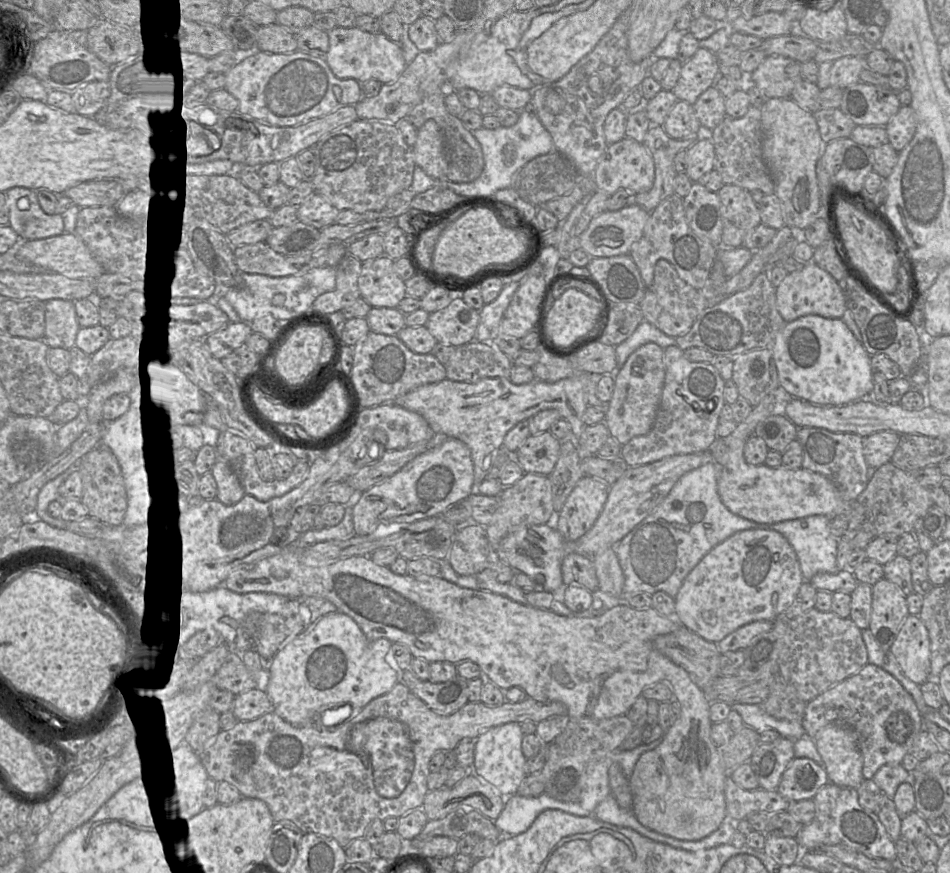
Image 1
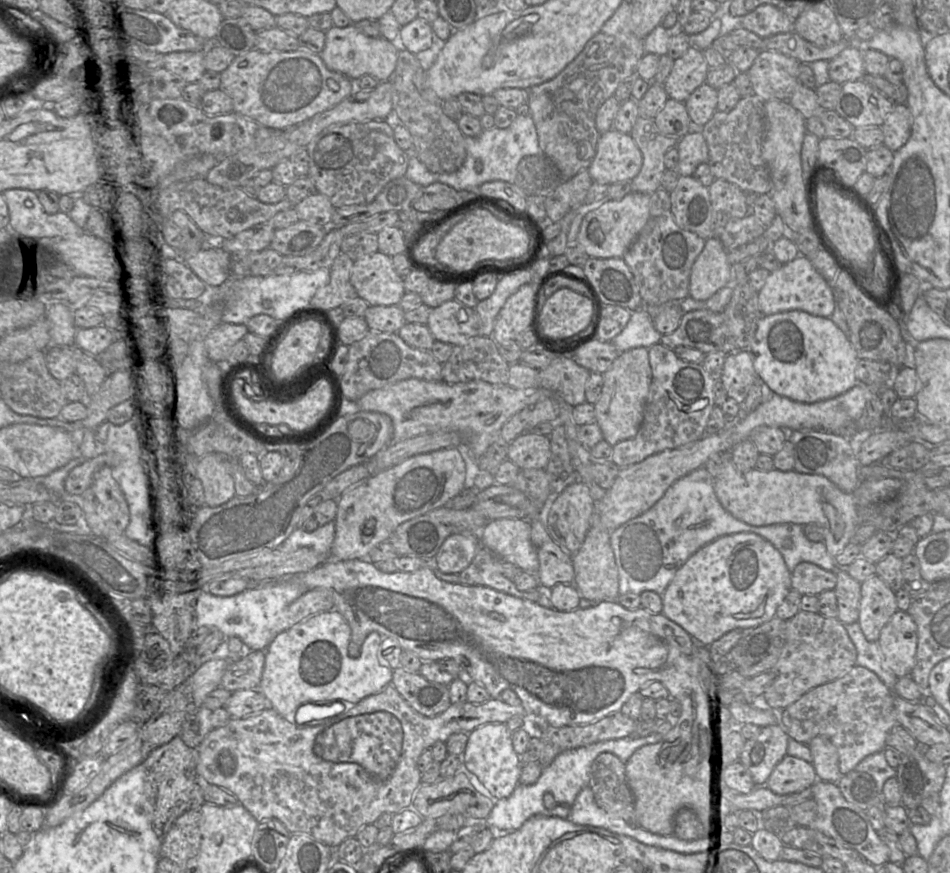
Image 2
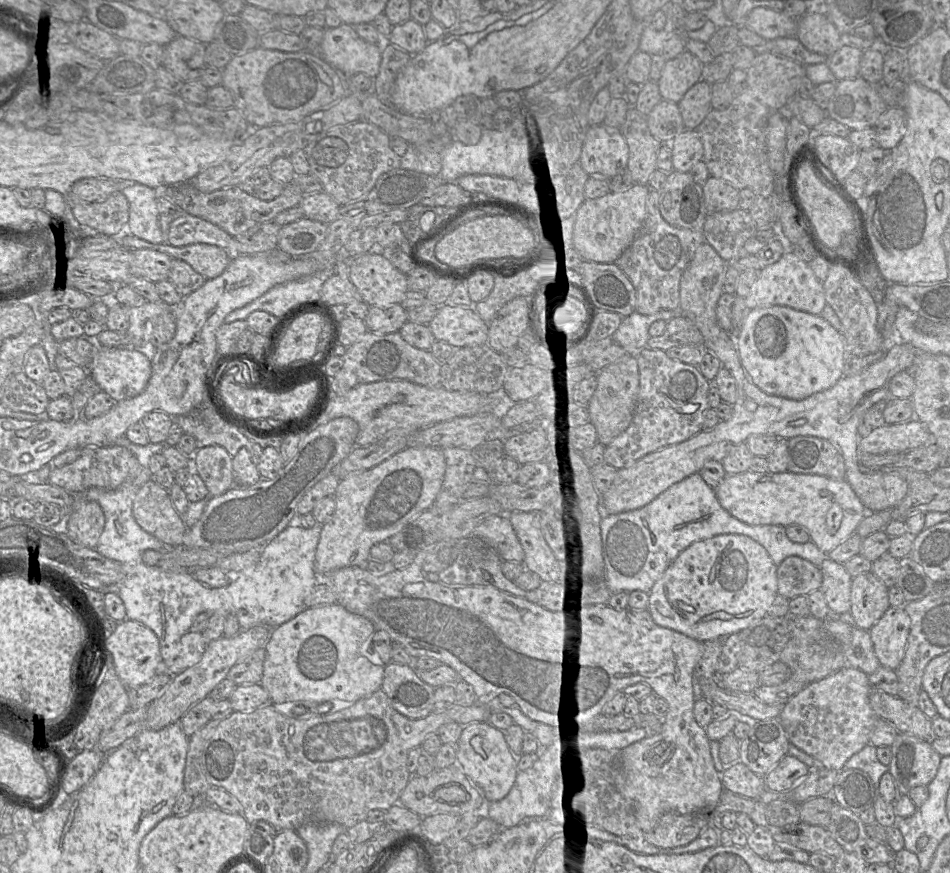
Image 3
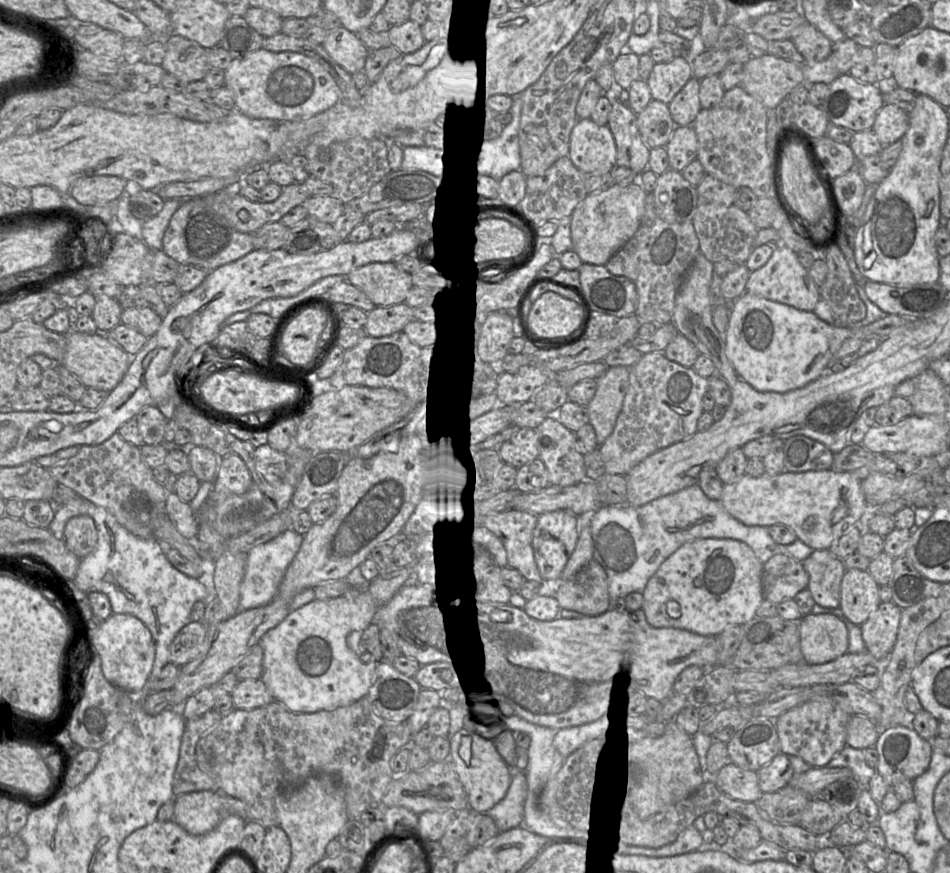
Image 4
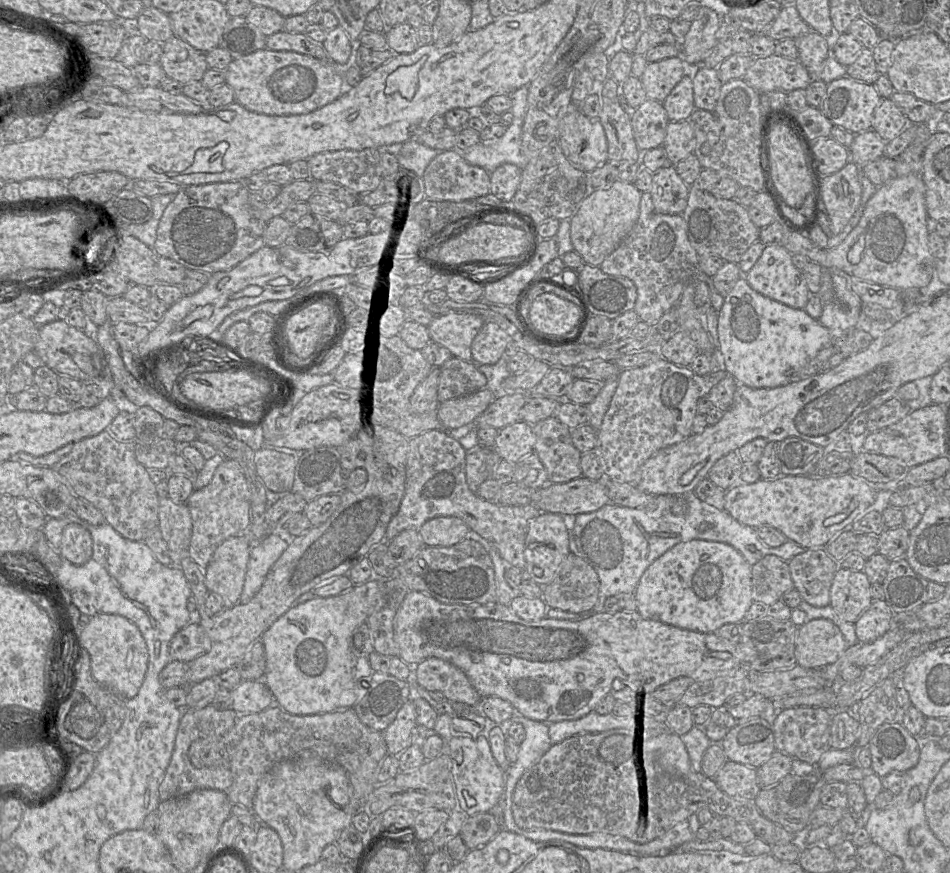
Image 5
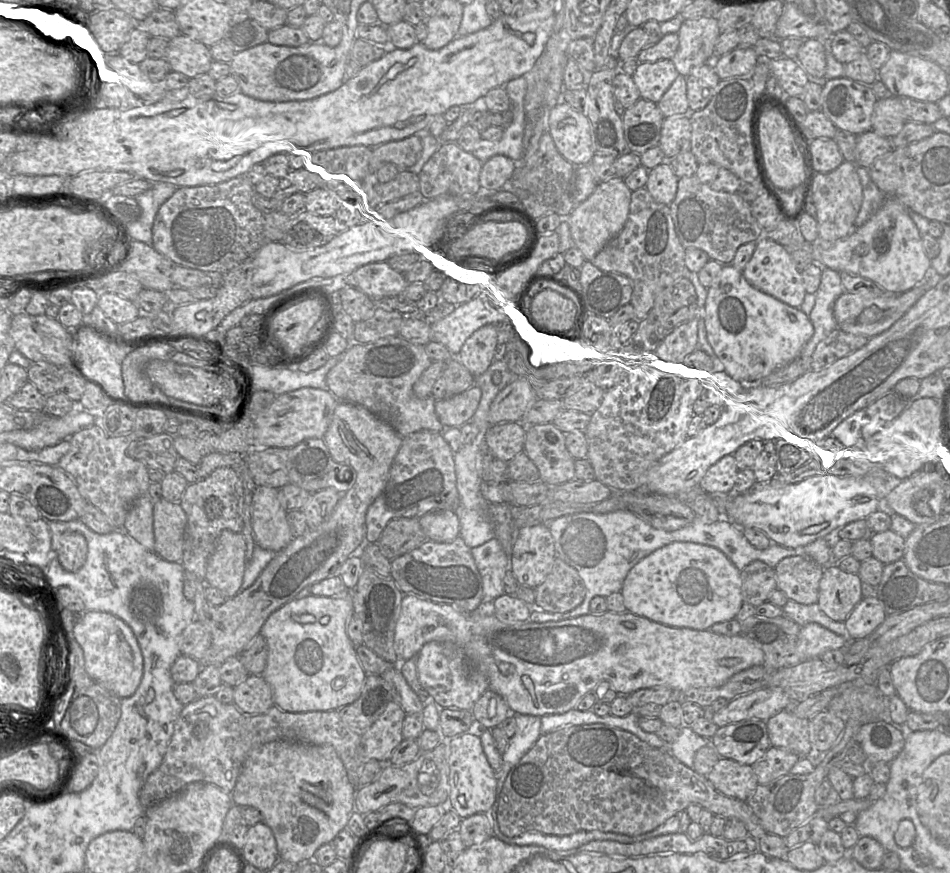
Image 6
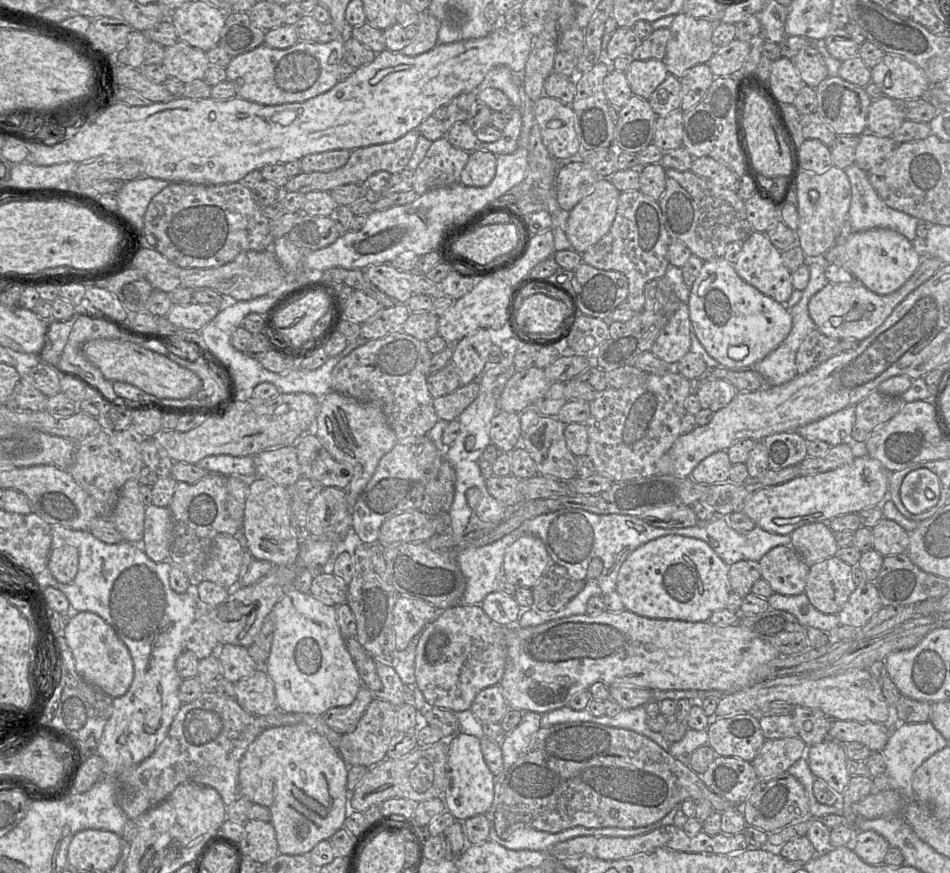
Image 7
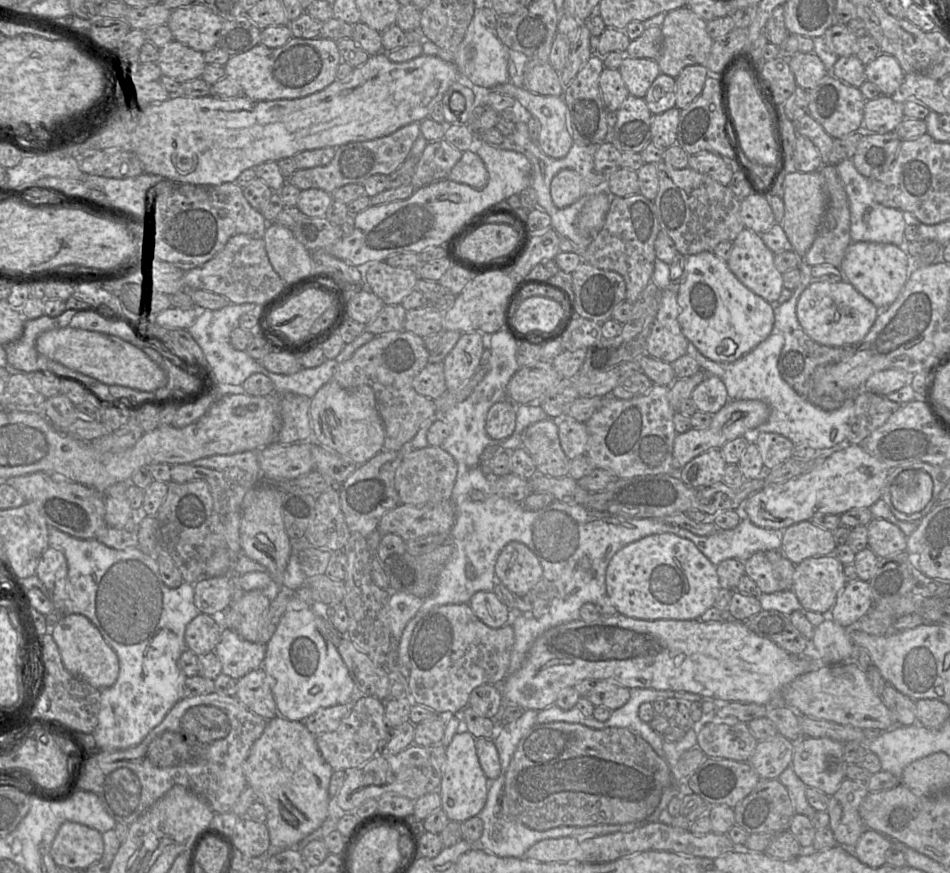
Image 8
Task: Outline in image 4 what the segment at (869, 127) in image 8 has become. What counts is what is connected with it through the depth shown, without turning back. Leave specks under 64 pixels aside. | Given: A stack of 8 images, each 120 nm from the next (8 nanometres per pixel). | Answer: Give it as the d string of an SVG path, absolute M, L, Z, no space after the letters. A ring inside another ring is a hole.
M884 104L877 112L872 131L883 146L901 140L908 128L908 113L893 104Z

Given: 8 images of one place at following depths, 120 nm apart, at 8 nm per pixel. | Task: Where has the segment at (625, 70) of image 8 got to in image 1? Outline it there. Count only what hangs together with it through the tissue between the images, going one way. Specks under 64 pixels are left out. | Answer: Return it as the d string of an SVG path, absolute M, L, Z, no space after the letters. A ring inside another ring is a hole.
M699 47L696 53L682 64L679 79L671 90L680 101L694 105L699 96L715 84L719 60L715 53Z

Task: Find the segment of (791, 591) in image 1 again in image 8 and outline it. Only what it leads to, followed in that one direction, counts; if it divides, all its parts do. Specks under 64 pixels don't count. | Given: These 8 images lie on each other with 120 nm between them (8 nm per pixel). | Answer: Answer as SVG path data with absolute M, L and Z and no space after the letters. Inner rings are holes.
M663 533L646 536L638 541L630 543L620 549L611 559L606 570L605 576L606 592L610 601L617 609L619 614L642 620L659 620L659 619L675 619L675 620L691 620L699 619L701 615L710 607L715 605L717 594L720 590L719 578L716 566L696 547L696 545L685 538L681 538L675 534Z

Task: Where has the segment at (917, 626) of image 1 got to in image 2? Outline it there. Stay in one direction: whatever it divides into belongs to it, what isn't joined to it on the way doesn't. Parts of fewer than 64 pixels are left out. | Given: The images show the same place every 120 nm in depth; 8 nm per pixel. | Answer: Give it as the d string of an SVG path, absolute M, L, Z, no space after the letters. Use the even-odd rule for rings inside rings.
M897 610L882 628L877 642L895 675L910 676L918 643L917 626L910 614Z

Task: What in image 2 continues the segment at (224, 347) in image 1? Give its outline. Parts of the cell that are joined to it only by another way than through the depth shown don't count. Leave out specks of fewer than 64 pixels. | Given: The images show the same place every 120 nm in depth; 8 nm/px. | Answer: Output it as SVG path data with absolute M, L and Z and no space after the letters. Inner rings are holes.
M219 324L205 336L205 349L208 358L213 362L225 361L235 344L248 333L246 324Z

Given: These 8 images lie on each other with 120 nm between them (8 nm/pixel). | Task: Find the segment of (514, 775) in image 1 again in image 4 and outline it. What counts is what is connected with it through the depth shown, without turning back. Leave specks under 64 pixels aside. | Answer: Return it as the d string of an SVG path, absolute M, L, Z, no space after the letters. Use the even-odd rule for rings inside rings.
M463 727L460 731L449 736L449 741L451 751L448 761L453 766L466 791L469 809L475 813L485 813L506 795L511 782L512 768L499 754L490 734L481 734ZM464 736L470 737L472 741L472 757L469 763L463 761L459 755L459 746Z

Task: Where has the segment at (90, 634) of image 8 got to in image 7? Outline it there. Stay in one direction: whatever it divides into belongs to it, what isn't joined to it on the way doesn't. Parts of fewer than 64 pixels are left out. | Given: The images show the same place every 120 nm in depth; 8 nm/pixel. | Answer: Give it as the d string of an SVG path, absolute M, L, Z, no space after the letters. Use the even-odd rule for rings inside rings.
M73 612L63 636L70 648L77 673L89 684L112 698L124 695L134 677L131 655L113 628L93 612Z

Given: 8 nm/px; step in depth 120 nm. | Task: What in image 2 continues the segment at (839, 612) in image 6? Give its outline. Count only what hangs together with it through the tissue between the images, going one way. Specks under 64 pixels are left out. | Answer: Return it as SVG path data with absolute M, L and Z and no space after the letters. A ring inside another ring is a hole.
M877 574L861 583L858 623L867 640L878 641L882 628L897 610L895 592Z

